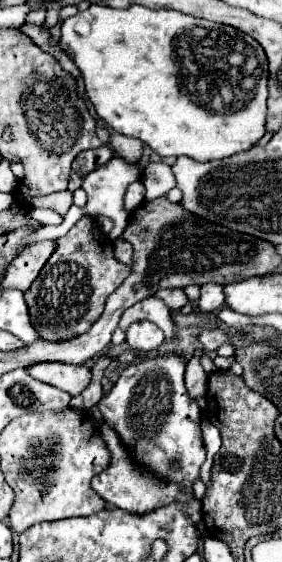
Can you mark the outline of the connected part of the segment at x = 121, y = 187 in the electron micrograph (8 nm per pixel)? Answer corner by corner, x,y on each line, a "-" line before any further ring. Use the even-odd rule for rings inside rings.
113,157
113,161
107,161
107,165
103,165
101,169
95,169
95,171
87,173
87,177
83,179
83,189
85,189
85,193
87,193
85,211
87,211
91,217
95,217
95,215
105,215
105,217
113,219
115,229
109,233
111,241
119,239
121,233
123,233
125,227
127,227
129,213
125,211
125,191
127,191
127,187
129,187
133,181
139,181
139,179
141,179
141,169
139,169
139,165
127,163
127,161
123,161
121,157

